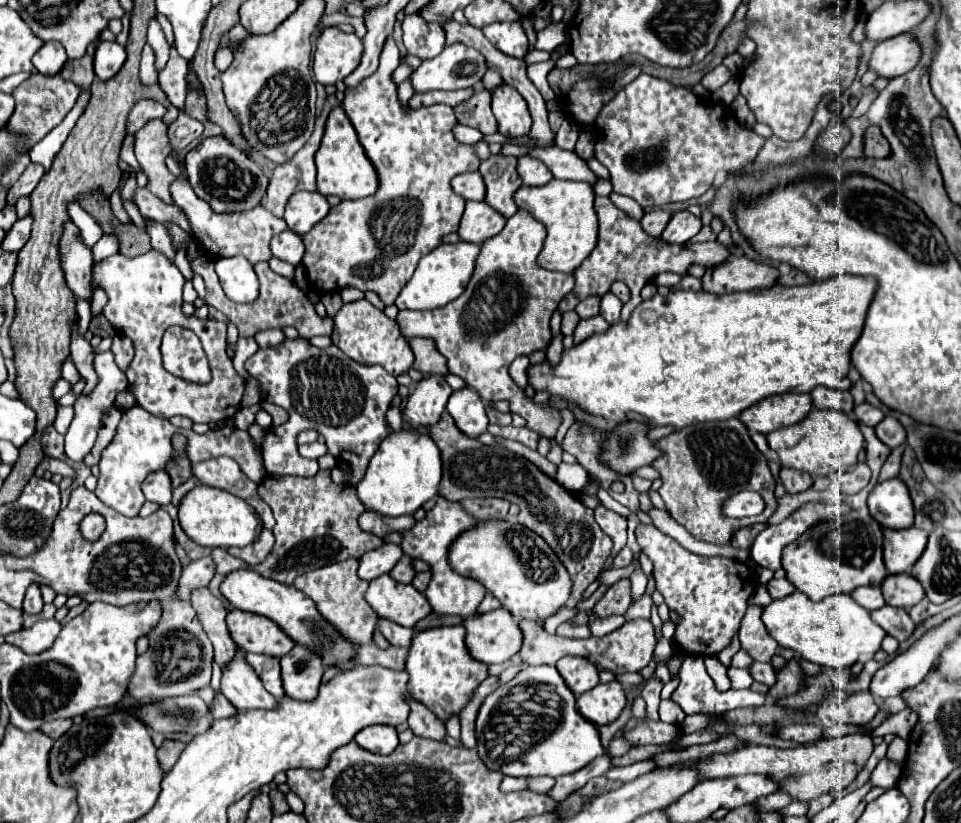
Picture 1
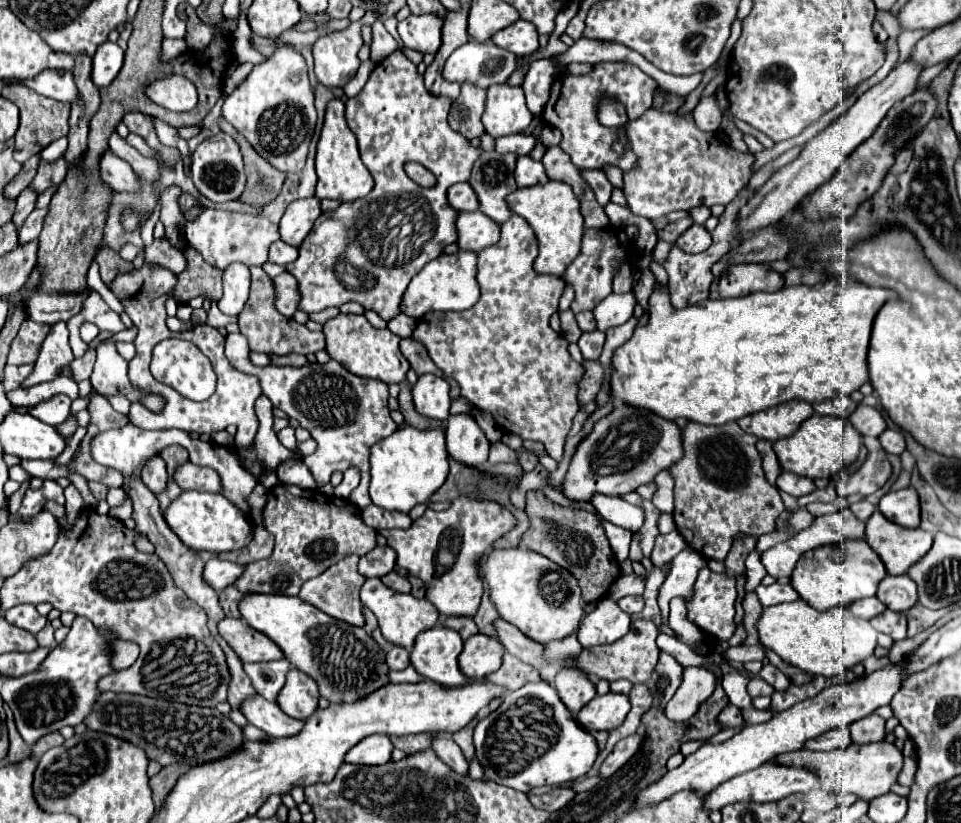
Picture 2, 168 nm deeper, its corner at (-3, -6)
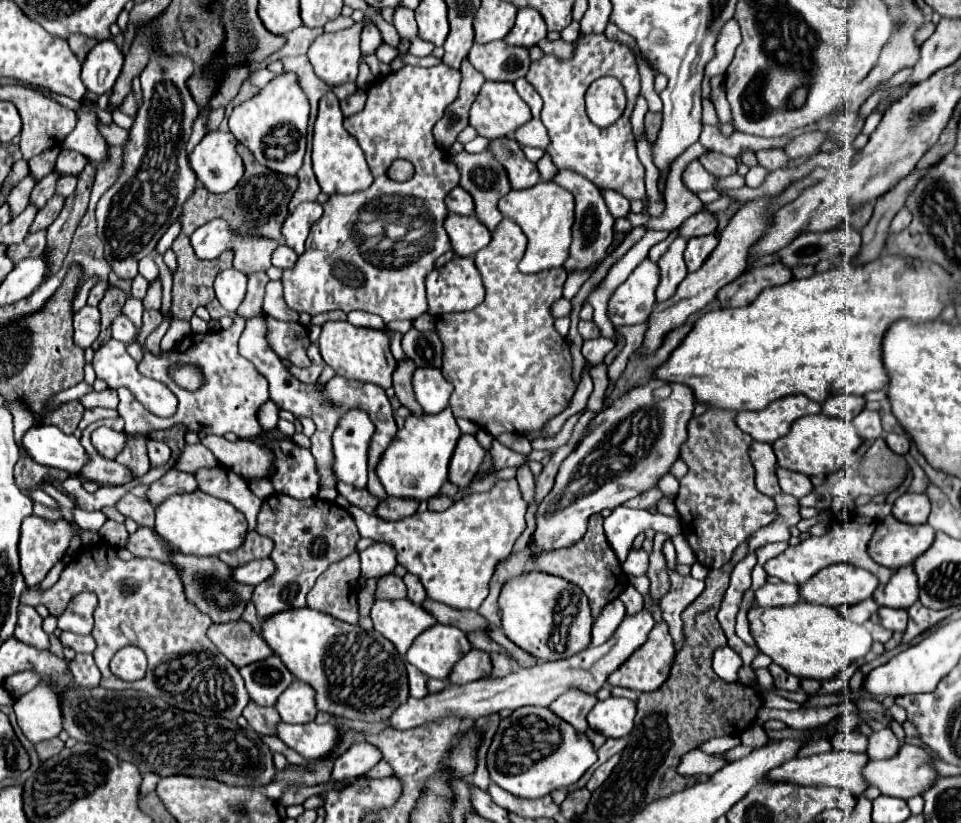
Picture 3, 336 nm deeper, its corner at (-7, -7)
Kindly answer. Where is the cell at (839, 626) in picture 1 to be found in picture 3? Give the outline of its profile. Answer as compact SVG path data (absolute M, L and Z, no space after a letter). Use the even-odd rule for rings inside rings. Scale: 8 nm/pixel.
M805 602L781 608L755 606L749 610L747 618L757 648L797 678L835 678L845 666L865 658L873 644L873 638L865 626L845 620L837 610L829 606L815 606Z

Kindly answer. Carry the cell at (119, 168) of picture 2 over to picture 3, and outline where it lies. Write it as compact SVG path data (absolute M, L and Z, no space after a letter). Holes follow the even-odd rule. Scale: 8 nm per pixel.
M89 98L81 100L81 108L77 110L77 126L65 138L63 148L77 150L83 156L89 156L93 164L101 164L109 156L109 144L99 132L99 118L95 106L97 106L95 100Z

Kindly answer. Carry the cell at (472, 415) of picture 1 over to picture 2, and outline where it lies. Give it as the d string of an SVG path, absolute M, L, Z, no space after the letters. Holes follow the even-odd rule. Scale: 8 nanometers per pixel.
M453 415L447 419L447 453L457 463L477 467L487 461L489 441L471 415Z

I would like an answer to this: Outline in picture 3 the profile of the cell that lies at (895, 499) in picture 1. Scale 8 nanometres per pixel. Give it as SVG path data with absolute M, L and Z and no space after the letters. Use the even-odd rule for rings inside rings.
M905 492L895 500L891 514L905 524L925 524L929 516L929 498L925 494Z

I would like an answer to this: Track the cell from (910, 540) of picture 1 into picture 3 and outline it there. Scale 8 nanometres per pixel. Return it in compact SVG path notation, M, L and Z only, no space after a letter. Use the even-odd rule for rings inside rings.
M893 516L883 518L869 542L869 554L881 566L897 570L913 564L935 540L935 530L929 524L911 526L895 520Z

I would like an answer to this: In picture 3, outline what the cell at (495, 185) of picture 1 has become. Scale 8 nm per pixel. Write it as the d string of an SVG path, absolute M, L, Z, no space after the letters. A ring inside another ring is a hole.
M485 150L479 154L469 154L469 152L459 152L459 154L449 154L451 160L457 160L457 166L461 168L461 182L459 186L465 188L473 200L475 200L475 216L487 226L491 228L491 232L497 228L497 224L503 220L503 214L497 208L497 202L511 192L511 184L509 184L509 176L505 172L505 168L495 160L493 152Z

